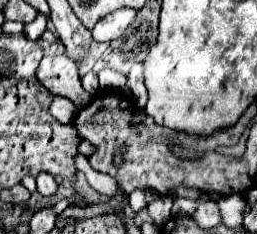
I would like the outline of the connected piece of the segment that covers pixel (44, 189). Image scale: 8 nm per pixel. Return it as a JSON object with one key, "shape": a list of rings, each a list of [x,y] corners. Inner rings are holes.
{"shape":[[[40,173],[40,175],[36,177],[36,183],[38,183],[38,193],[40,193],[40,195],[44,195],[44,197],[54,195],[54,193],[56,193],[56,189],[58,189],[56,179],[54,179],[52,175],[48,175],[48,173]]]}

